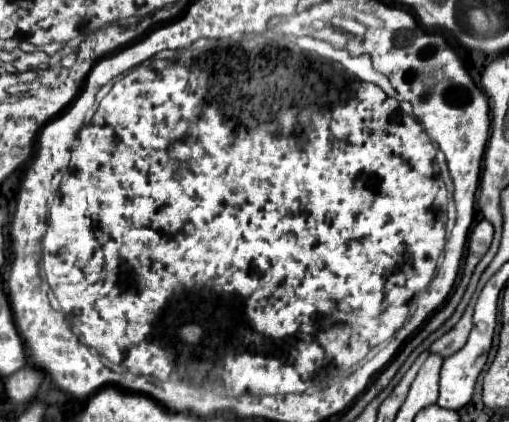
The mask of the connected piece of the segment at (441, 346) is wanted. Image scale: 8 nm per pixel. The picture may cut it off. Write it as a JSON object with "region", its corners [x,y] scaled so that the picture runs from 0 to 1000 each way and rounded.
{"region":[[[937,694],[929,699],[929,709],[925,709],[921,727],[914,732],[910,751],[902,756],[902,765],[898,765],[882,789],[874,789],[866,803],[859,803],[859,808],[843,822],[843,836],[859,836],[859,841],[866,841],[870,851],[878,851],[878,846],[886,846],[890,836],[898,836],[898,832],[914,818],[914,808],[917,808],[917,799],[921,799],[921,789],[925,789],[925,751],[929,751],[933,713],[937,713]]]}

